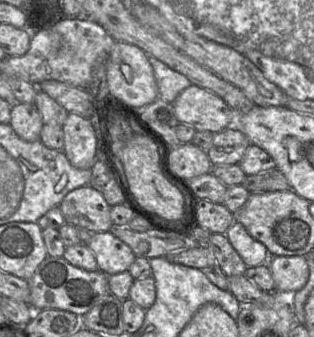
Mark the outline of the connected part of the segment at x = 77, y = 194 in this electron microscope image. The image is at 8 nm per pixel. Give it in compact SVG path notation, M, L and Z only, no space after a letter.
M89 185L70 191L59 208L66 223L92 232L107 232L113 226L111 207L103 195Z

